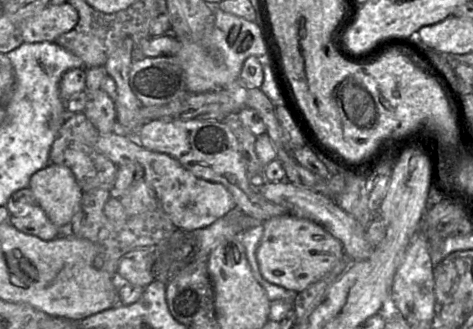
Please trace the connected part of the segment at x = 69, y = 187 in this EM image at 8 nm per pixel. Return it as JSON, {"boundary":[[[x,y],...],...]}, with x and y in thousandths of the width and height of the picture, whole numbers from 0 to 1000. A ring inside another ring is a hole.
{"boundary":[[[104,495],[91,514],[70,529],[59,571],[68,581],[74,620],[85,626],[104,669],[129,699],[146,705],[152,660],[171,620],[173,578],[148,511],[123,498]]]}

